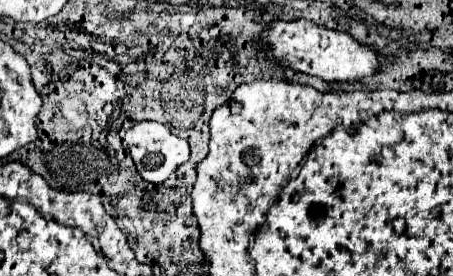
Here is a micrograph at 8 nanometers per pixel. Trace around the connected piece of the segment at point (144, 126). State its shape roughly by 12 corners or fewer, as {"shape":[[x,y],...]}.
{"shape":[[140,121],[126,143],[140,177],[166,181],[190,145],[162,123]]}

